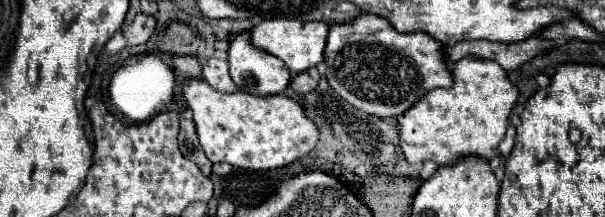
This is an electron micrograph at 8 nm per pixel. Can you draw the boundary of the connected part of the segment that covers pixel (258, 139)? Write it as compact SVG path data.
M209 58L203 64L203 80L185 82L183 96L189 108L193 110L199 142L211 162L227 162L241 170L275 170L275 168L289 166L291 162L307 156L319 142L319 126L305 114L305 108L297 100L285 94L253 96L253 94L237 92L237 86L229 76L227 60Z

